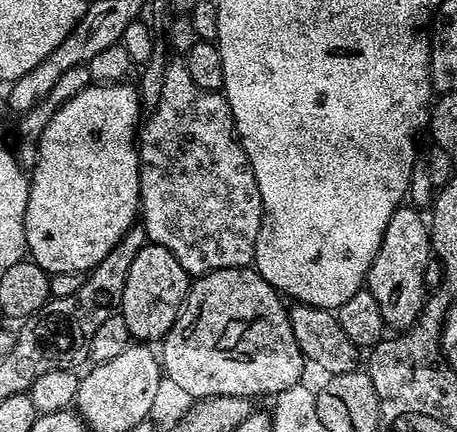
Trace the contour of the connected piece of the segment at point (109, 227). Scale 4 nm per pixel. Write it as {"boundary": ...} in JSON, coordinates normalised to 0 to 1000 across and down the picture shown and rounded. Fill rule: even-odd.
{"boundary":[[[204,190],[195,194],[190,204],[155,222],[136,248],[123,255],[120,264],[105,278],[101,301],[88,313],[79,384],[66,398],[68,435],[53,528],[59,581],[66,586],[68,600],[107,634],[125,630],[190,634],[199,630],[214,606],[223,606],[223,597],[232,597],[232,588],[241,588],[245,574],[278,542],[282,528],[300,516],[306,486],[306,384],[311,370],[302,359],[300,336],[295,343],[289,331],[295,324],[300,331],[302,306],[298,315],[298,294],[304,287],[309,294],[311,287],[311,269],[306,278],[311,234],[304,211],[291,197],[287,204],[284,197],[287,192],[280,190]]]}

